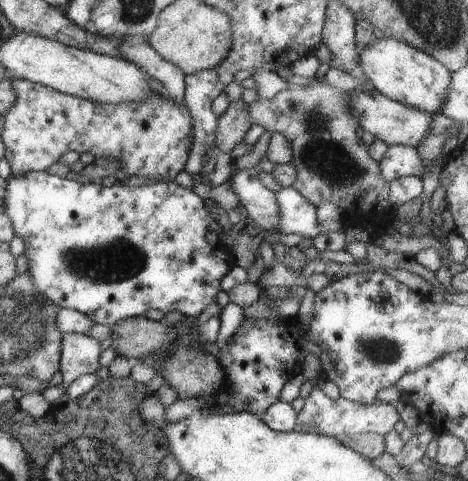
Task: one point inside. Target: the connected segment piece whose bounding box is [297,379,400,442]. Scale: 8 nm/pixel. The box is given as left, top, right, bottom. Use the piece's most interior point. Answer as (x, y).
(340, 418)

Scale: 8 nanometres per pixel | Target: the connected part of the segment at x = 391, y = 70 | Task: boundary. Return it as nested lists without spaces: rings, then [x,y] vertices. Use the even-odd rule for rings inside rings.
[[[395,37],[377,38],[364,50],[358,49],[358,52],[358,72],[366,75],[375,90],[403,105],[424,110],[428,114],[440,114],[440,108],[446,102],[446,92],[450,88],[451,73],[448,68],[426,52],[414,49]]]

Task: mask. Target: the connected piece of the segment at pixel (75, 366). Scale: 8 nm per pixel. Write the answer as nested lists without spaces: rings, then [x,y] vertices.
[[[68,333],[61,340],[60,372],[68,388],[82,374],[95,373],[100,368],[100,341],[88,334]]]

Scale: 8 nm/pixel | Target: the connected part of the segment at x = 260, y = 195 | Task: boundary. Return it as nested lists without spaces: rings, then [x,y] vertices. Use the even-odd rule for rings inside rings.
[[[257,164],[249,169],[236,171],[227,181],[239,199],[240,206],[246,208],[253,222],[267,232],[280,232],[280,206],[274,193],[259,180],[260,171],[262,168]]]

